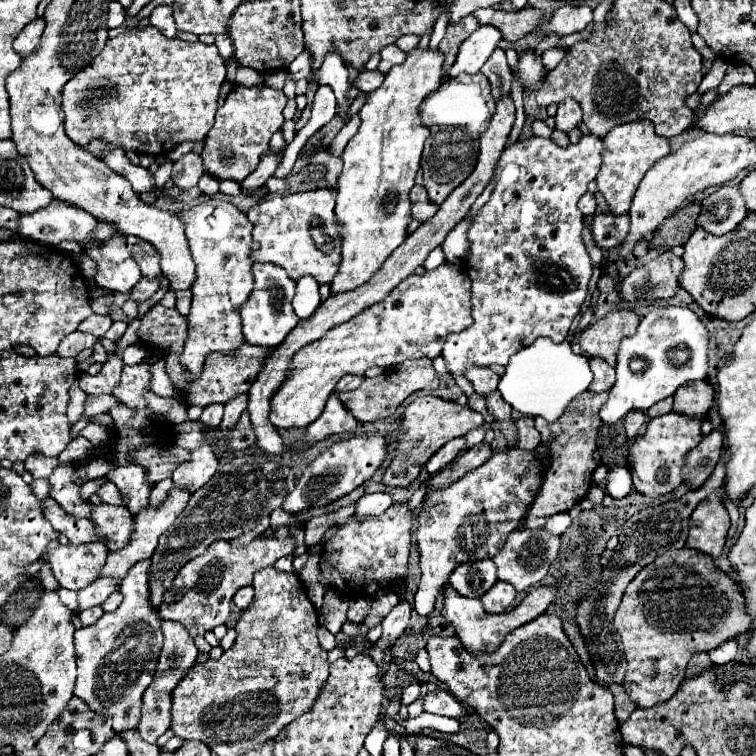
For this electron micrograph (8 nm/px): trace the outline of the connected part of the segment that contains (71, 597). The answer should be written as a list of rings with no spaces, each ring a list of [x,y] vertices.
[[[57,589],[57,593],[59,593],[59,597],[61,597],[61,601],[71,609],[71,611],[75,611],[75,613],[79,613],[77,609],[77,591],[69,591],[69,589]]]

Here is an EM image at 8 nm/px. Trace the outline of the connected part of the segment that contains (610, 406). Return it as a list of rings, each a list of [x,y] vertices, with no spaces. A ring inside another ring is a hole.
[[[653,307],[637,327],[637,333],[621,341],[617,353],[617,381],[609,389],[609,399],[601,407],[599,417],[603,423],[611,425],[625,417],[629,411],[647,411],[665,397],[675,395],[675,391],[689,383],[707,379],[707,343],[709,331],[701,319],[687,307]],[[635,357],[643,357],[647,369],[633,373],[629,363]]]

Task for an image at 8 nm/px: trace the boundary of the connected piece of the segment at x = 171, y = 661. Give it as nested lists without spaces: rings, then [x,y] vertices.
[[[161,621],[161,631],[165,637],[165,645],[163,651],[159,655],[159,663],[157,663],[157,671],[155,671],[155,679],[151,683],[151,687],[145,691],[143,695],[143,717],[141,723],[137,727],[139,735],[143,741],[147,743],[157,743],[157,739],[169,729],[171,725],[171,693],[173,687],[185,677],[185,673],[191,669],[191,665],[197,661],[197,647],[193,643],[193,637],[187,633],[187,629],[177,623],[177,621]]]

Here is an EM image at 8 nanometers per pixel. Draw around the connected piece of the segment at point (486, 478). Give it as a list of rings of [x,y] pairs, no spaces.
[[[513,447],[503,453],[495,453],[487,463],[483,463],[479,469],[471,471],[469,475],[461,477],[457,483],[453,483],[447,489],[431,491],[421,507],[421,513],[417,517],[419,527],[415,531],[417,547],[421,551],[421,581],[419,589],[415,593],[413,607],[419,615],[429,615],[435,609],[435,599],[443,591],[445,583],[449,581],[449,575],[455,567],[467,561],[481,561],[481,559],[493,559],[501,547],[507,541],[507,535],[521,527],[521,521],[527,515],[527,509],[531,507],[539,487],[543,481],[543,463],[539,461],[535,451],[521,451],[519,447]]]

